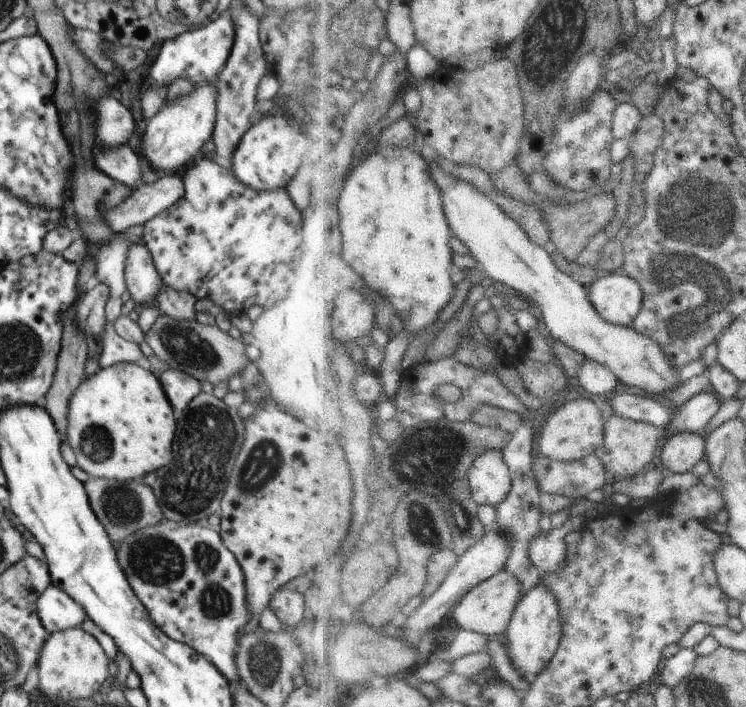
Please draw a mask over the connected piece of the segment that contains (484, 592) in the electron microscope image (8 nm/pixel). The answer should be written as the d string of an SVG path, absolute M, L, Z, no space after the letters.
M508 569L501 570L486 582L479 584L464 600L455 608L453 614L455 622L461 630L478 631L491 637L498 636L507 632L513 622L513 616L525 599L527 592L520 577L510 572Z

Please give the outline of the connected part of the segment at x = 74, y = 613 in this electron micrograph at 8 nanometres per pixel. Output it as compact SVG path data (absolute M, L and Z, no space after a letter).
M52 584L39 596L37 613L48 634L80 627L87 618L81 604Z

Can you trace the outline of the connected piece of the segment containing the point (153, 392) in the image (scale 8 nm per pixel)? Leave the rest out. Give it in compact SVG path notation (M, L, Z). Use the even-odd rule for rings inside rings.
M120 363L104 367L90 375L74 391L69 400L66 442L77 458L77 466L90 477L125 481L144 477L166 466L173 459L176 419L161 380L138 363Z

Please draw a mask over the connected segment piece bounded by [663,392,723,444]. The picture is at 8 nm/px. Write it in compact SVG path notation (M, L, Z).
M701 392L692 397L681 407L680 414L665 428L663 444L684 431L706 433L706 426L722 410L722 404L722 400L712 392Z

